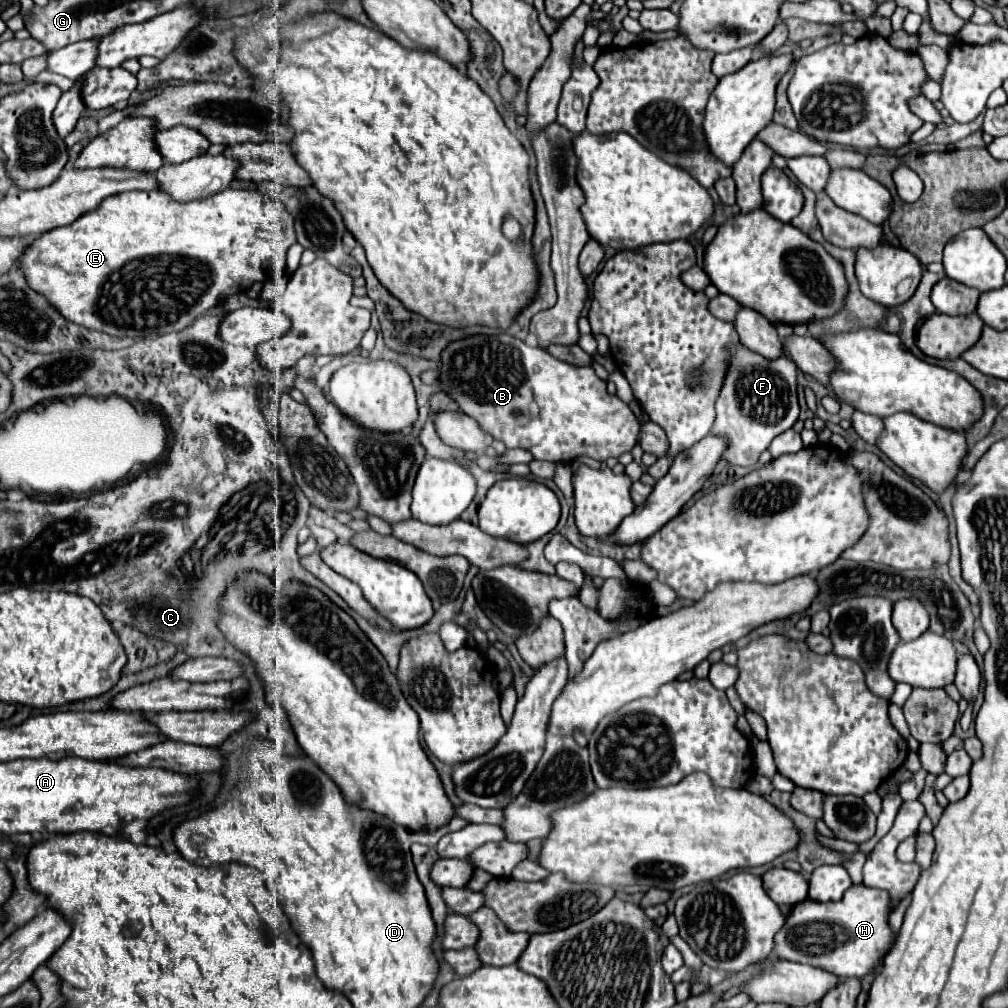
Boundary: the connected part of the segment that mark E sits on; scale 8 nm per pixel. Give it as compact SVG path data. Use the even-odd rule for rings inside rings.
M225 189L221 193L207 197L207 199L191 201L191 203L177 203L171 197L163 195L161 191L127 191L127 193L117 193L117 195L103 199L93 211L83 213L83 217L75 219L75 223L71 223L71 225L57 227L57 229L51 229L47 233L39 235L21 253L19 263L21 263L23 275L27 279L27 285L31 289L35 289L39 295L43 295L65 319L71 319L71 323L77 323L87 329L97 329L97 331L103 331L113 337L159 337L163 333L181 331L183 327L191 325L209 307L223 303L225 297L241 291L241 287L245 291L255 281L267 281L271 277L271 261L273 261L273 255L279 251L279 245L283 245L283 265L285 265L285 253L293 243L295 243L293 219L291 219L291 215L287 215L287 209L283 207L283 203L263 197L257 191Z

